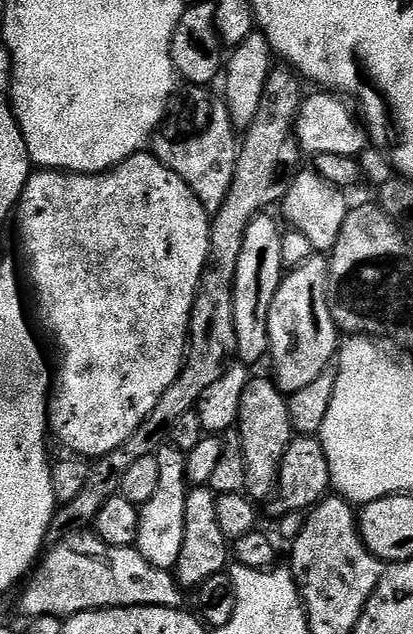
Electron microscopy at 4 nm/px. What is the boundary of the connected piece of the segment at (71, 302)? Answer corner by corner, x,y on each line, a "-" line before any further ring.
140,153
129,157
121,165
117,165
111,171
105,171
101,175
75,175
71,171
49,171
46,169
36,170
27,178
27,184
23,190
23,195
19,198
17,208
17,219
19,215
19,247
23,250
23,259
27,262
27,275
31,278
31,291
35,294
35,315
39,318
39,323
43,326
43,331
49,338
55,342
55,363
53,359
53,390
49,398
49,431
52,436
55,435
68,447
68,452
74,453
79,457
86,457
88,460
94,461
100,459
103,455
113,453
113,449
117,449
125,441
129,441
129,437
133,437
133,433
137,429
137,425
141,425
141,421
145,421
145,417
149,417
149,413
153,413
153,409
157,409
157,401
161,401
161,393
165,393
165,389
169,389
169,385
173,385
173,381
177,381
177,377
181,373
185,356
187,353
187,330
189,329
189,321
191,320
191,310
195,304
195,298
199,292
199,282
201,281
201,273
205,269
205,261
209,257
209,237
211,236
211,219
206,209
201,205
201,201
197,201
197,197
193,193
193,189
189,189
189,185
185,185
185,181
181,181
181,177
177,177
177,173
173,173
173,169
169,169
165,165
161,165
161,161
154,153

